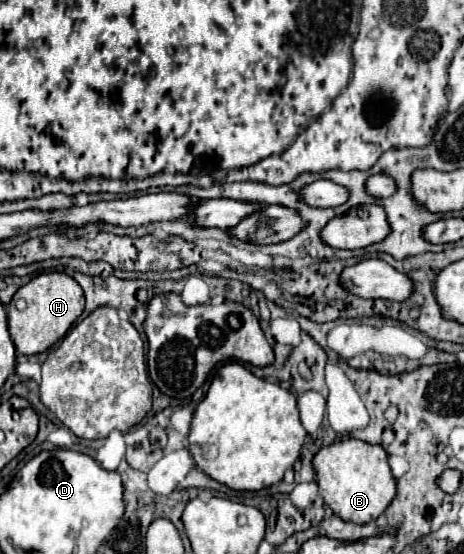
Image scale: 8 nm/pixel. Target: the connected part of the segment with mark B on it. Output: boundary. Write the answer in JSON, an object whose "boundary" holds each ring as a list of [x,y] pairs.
{"boundary":[[[356,438],[338,440],[330,446],[324,446],[314,456],[314,468],[316,468],[318,488],[320,488],[320,496],[322,496],[324,504],[344,522],[368,524],[368,522],[376,520],[396,496],[396,480],[392,478],[392,472],[390,472],[390,466],[388,466],[388,454],[384,452],[382,446],[372,446],[372,444],[360,442]]]}

